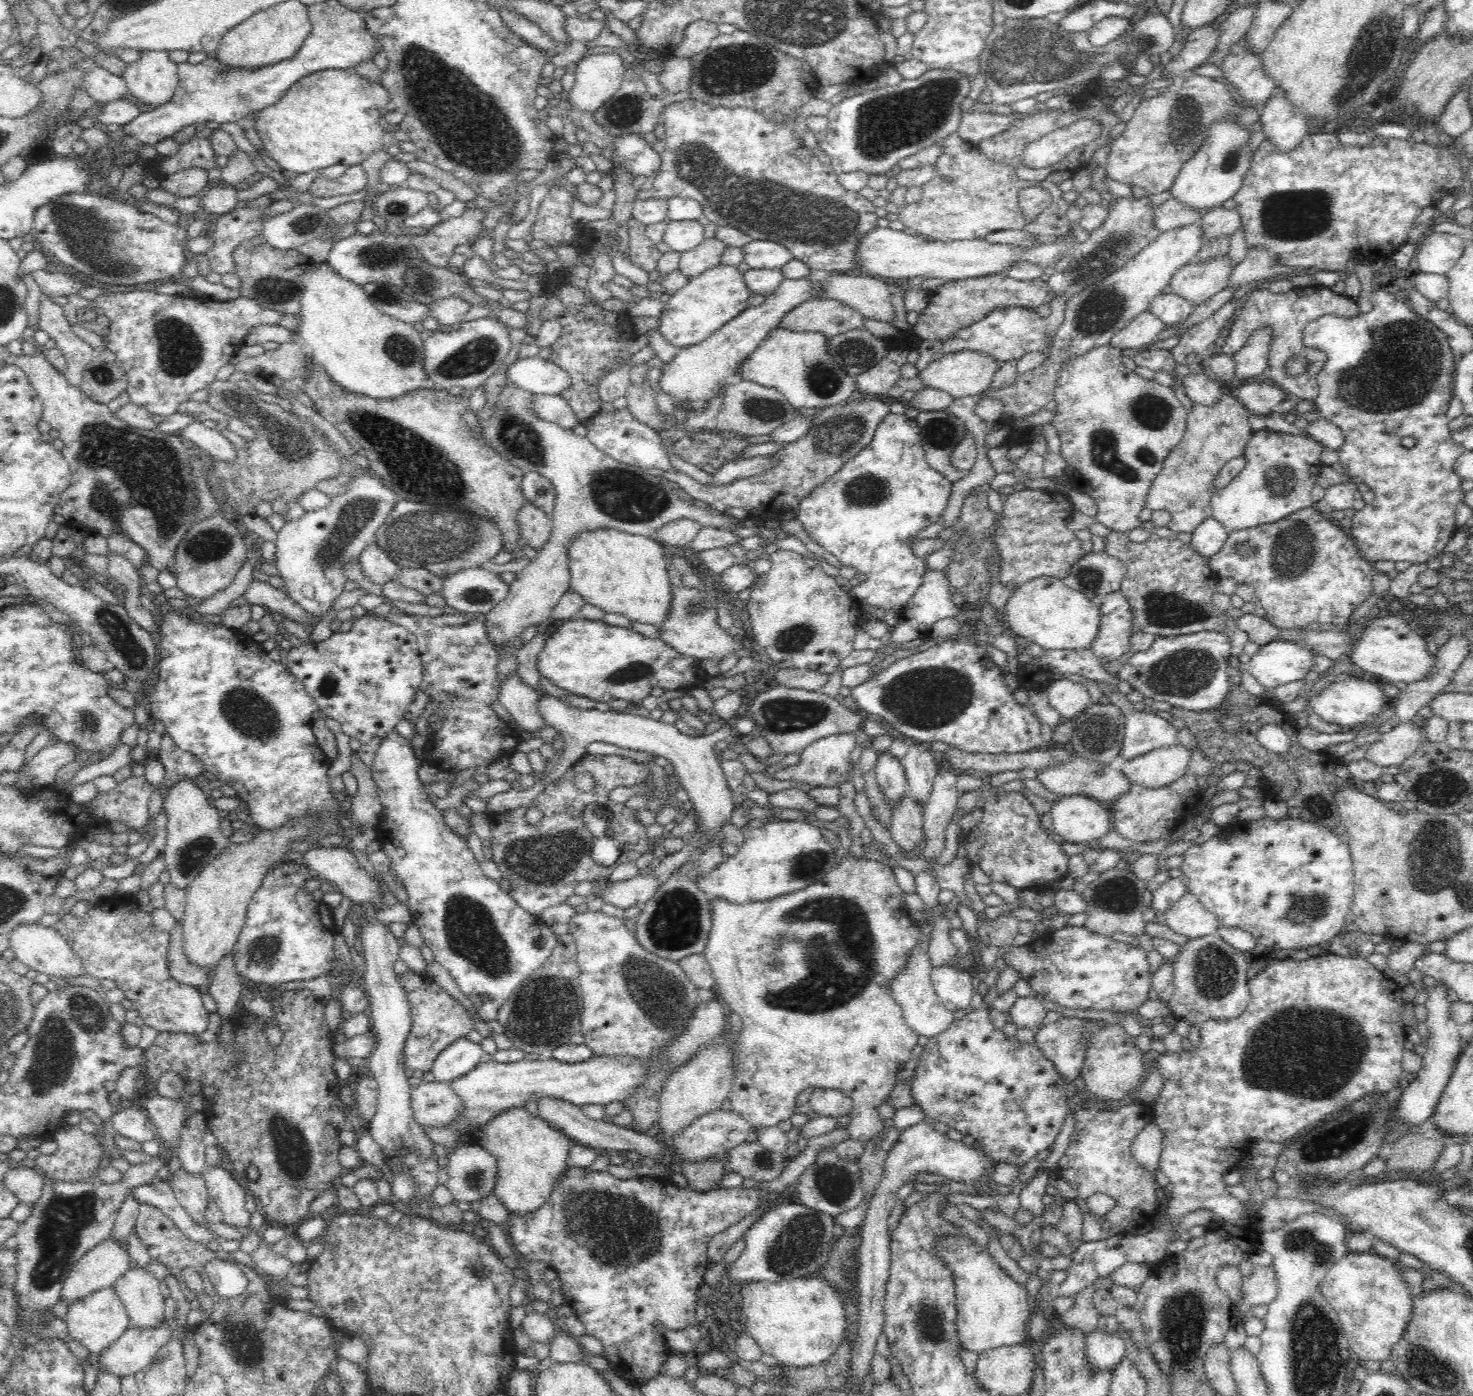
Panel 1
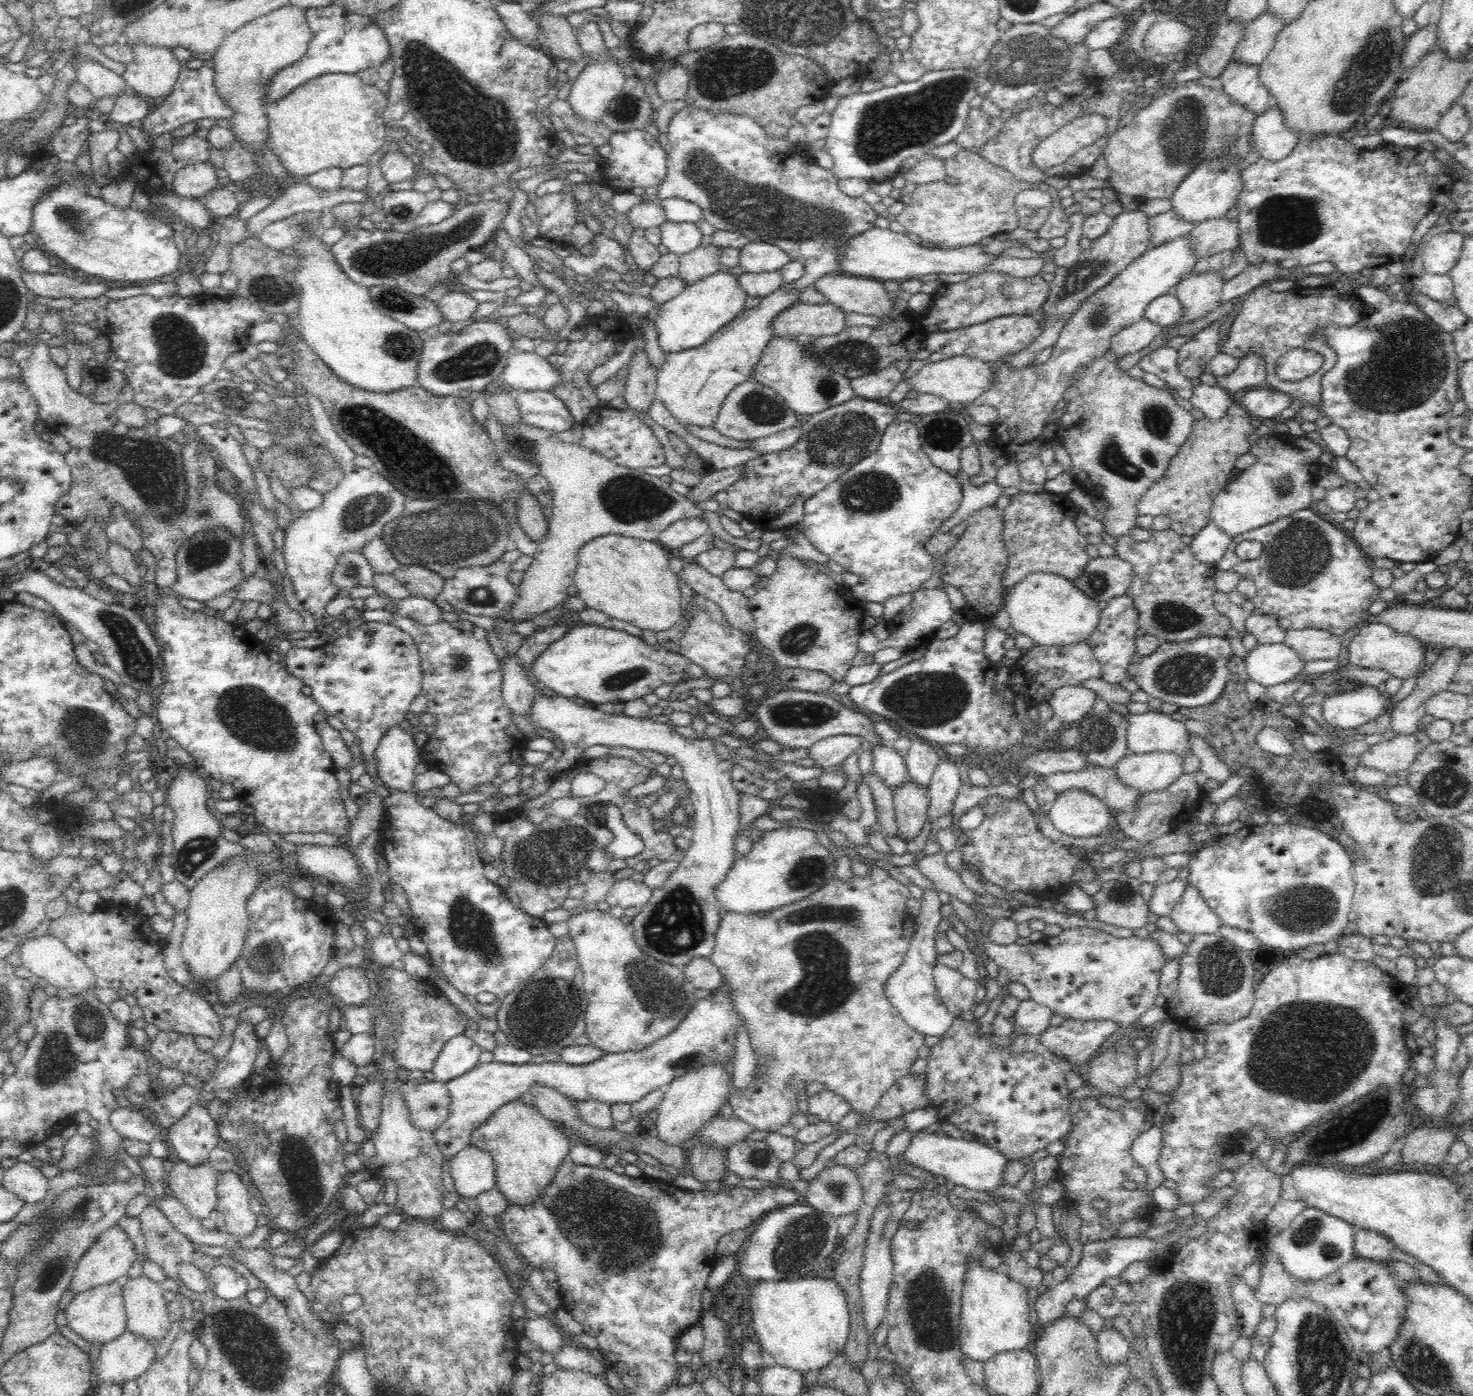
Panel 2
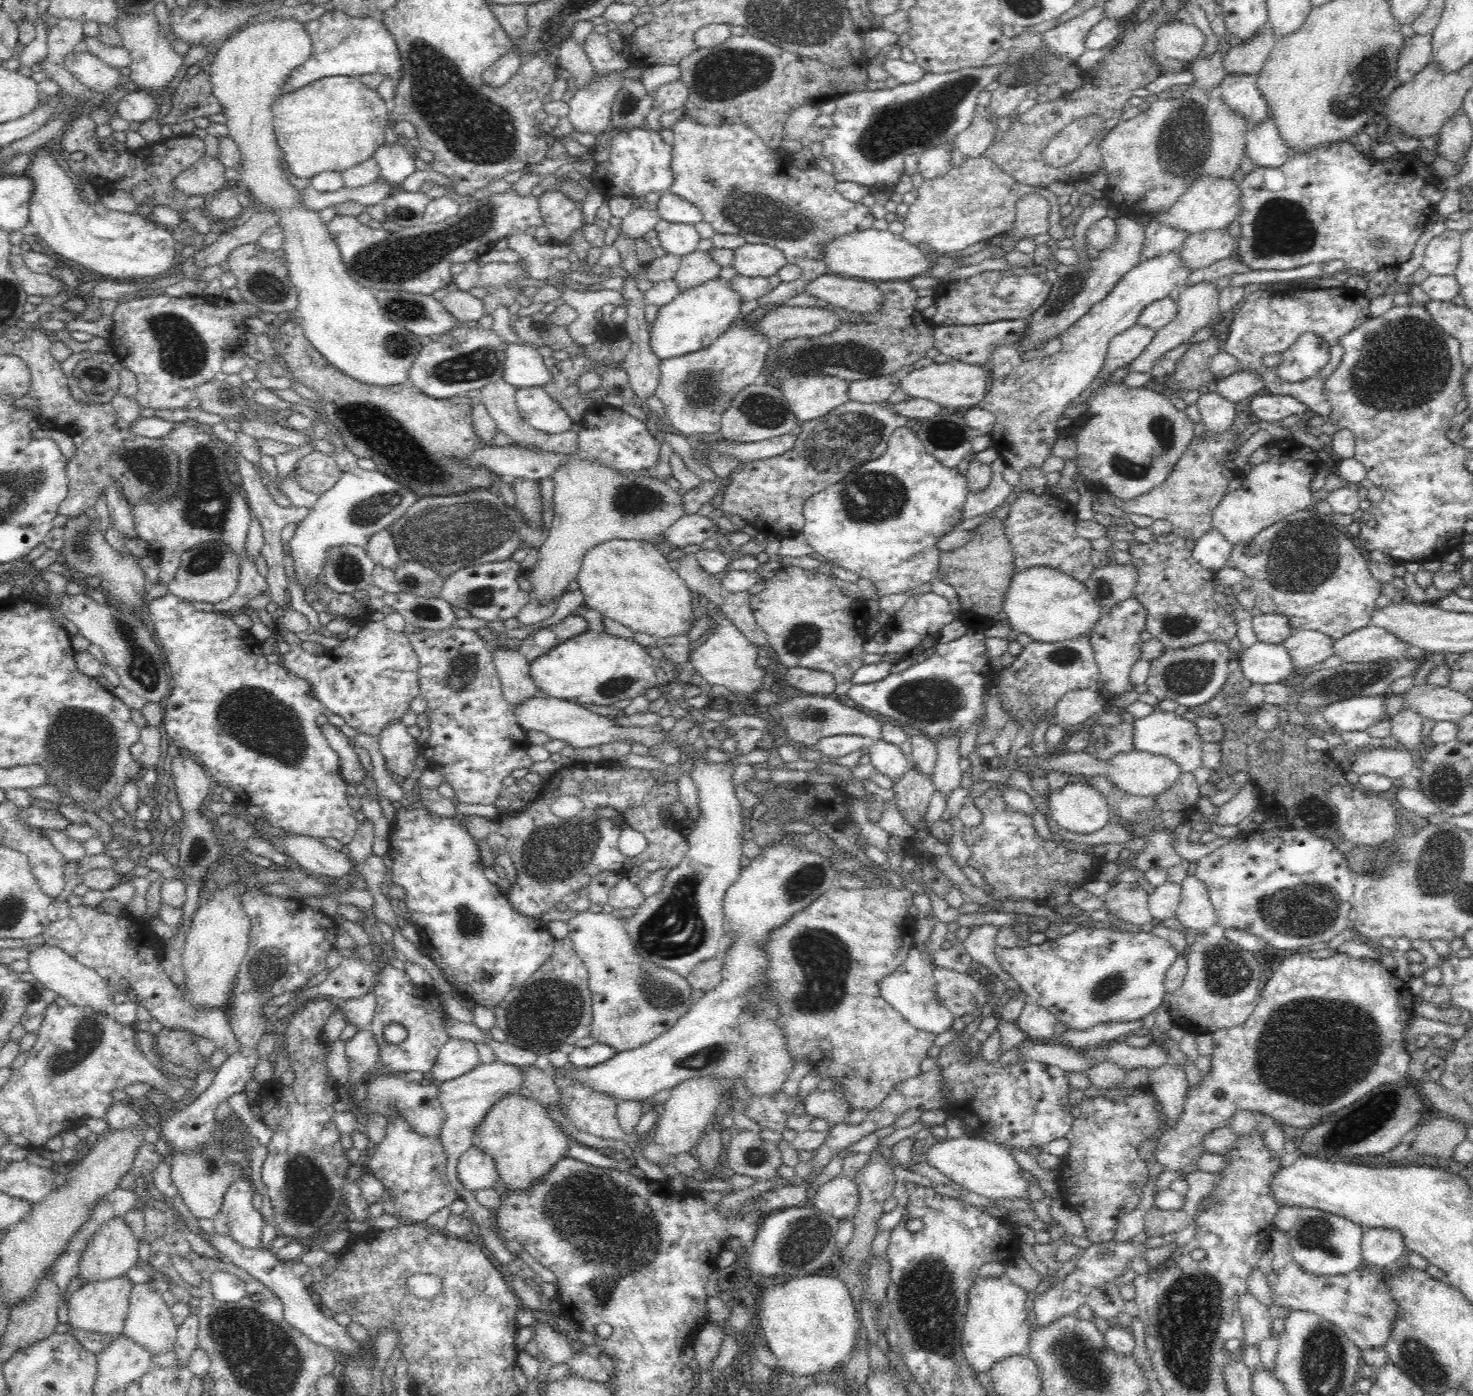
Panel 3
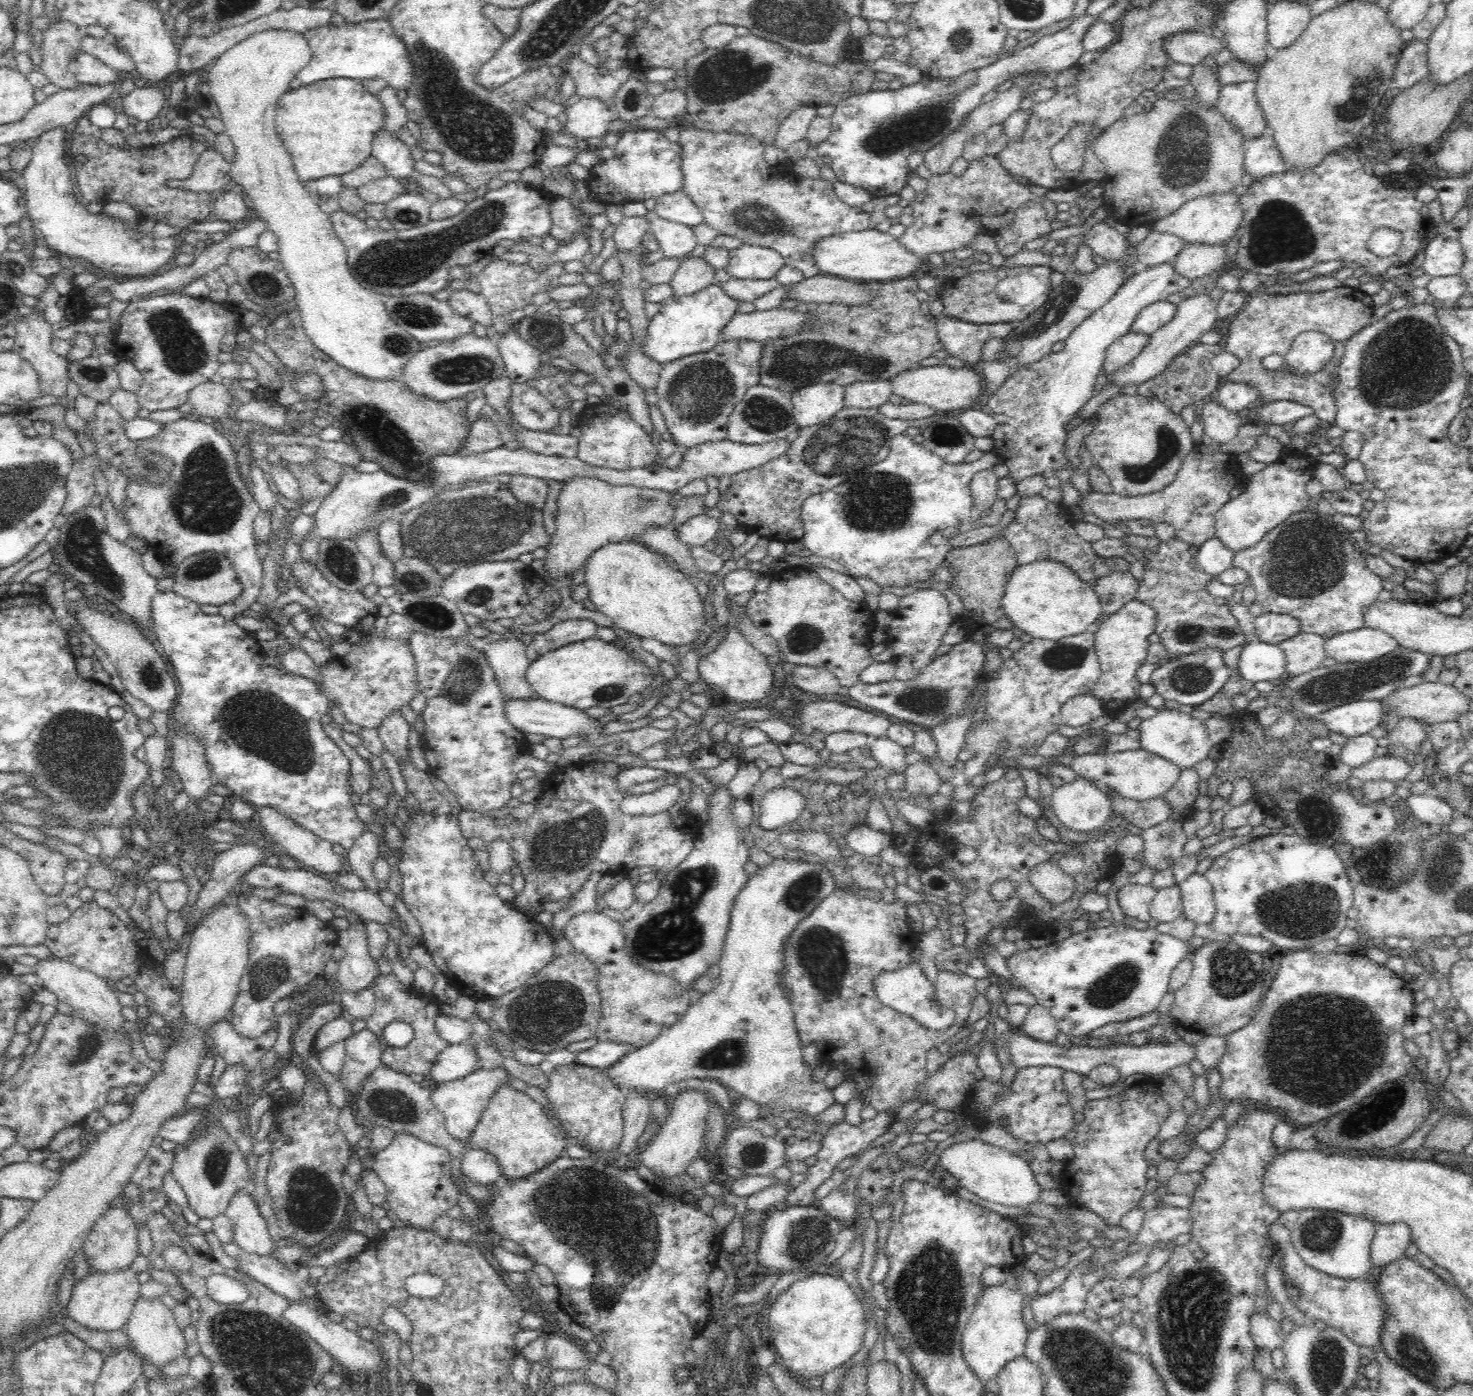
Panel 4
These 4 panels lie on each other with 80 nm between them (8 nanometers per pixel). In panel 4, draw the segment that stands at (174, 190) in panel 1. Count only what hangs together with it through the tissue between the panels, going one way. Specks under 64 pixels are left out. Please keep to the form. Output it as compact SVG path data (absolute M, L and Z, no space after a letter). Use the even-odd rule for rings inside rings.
M216 149L207 150L198 157L193 173L183 181L173 181L174 188L185 188L192 192L220 193L232 182L229 175L230 161Z

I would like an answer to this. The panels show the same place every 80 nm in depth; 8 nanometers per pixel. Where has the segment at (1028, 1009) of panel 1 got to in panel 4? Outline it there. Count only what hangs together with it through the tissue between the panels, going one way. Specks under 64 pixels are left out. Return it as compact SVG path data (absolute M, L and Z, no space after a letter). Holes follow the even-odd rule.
M1042 1005L1030 1007L1028 1018L1024 1020L1024 1024L1019 1030L1025 1036L1046 1043L1055 1043L1059 1034L1056 1020L1052 1017L1048 1008Z

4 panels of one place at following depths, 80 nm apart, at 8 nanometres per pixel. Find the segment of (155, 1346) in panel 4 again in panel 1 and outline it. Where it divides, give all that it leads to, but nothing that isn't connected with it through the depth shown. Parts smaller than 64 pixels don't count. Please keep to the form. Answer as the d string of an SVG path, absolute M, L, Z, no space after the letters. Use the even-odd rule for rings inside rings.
M142 1267L128 1269L113 1287L126 1309L129 1328L155 1329L166 1321L160 1281Z

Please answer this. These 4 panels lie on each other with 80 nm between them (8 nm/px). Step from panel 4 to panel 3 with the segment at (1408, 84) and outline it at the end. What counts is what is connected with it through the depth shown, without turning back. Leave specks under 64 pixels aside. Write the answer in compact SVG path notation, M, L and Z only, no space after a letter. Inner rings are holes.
M1414 36L1406 38L1397 61L1397 76L1400 85L1406 84L1418 76L1433 60L1432 36Z

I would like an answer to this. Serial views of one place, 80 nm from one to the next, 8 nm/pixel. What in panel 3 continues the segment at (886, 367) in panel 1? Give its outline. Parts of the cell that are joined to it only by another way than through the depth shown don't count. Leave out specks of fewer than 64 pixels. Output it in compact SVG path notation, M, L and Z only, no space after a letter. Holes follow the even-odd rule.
M896 374L855 380L848 383L848 401L884 405L898 387L898 382Z

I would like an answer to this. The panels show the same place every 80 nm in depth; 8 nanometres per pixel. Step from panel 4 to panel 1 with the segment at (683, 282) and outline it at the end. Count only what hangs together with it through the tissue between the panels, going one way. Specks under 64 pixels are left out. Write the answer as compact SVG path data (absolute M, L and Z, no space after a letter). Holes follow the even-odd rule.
M716 237L703 239L694 250L681 254L680 273L688 280L694 280L704 272L710 272L711 268L721 262L722 253L726 248L727 246Z

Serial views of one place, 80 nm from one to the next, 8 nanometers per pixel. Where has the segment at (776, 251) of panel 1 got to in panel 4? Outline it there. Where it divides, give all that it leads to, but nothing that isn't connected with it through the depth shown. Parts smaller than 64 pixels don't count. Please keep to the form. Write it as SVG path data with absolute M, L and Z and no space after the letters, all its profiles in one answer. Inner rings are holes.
M742 243L728 251L725 270L732 280L770 280L784 265L782 255L774 249Z

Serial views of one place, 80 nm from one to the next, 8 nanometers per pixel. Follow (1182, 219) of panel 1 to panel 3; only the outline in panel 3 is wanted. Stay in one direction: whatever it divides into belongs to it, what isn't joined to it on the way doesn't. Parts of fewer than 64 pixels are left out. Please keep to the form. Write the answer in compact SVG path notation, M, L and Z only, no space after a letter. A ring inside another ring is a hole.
M1152 221L1144 232L1144 240L1140 246L1140 256L1143 260L1152 260L1166 253L1175 253L1181 249L1186 233Z

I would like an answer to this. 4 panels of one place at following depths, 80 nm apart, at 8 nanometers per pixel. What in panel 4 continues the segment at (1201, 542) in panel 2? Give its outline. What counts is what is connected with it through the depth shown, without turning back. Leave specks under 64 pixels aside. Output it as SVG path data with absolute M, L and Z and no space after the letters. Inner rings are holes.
M1210 538L1195 557L1198 568L1202 569L1207 575L1212 578L1217 578L1225 570L1233 566L1235 554L1232 553L1218 538Z

